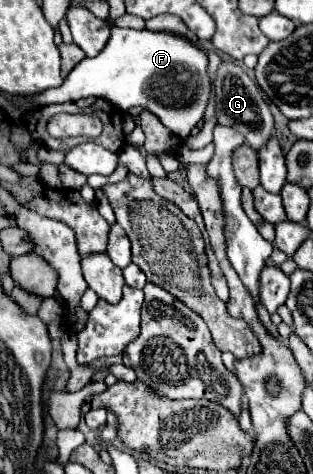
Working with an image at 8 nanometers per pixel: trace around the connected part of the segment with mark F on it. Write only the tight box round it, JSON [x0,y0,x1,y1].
[25,26,207,140]

